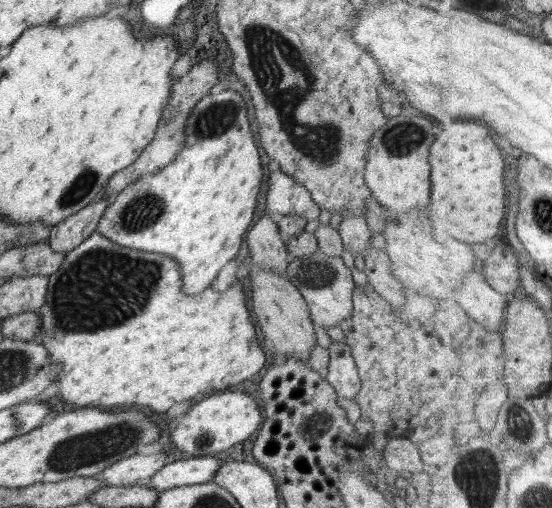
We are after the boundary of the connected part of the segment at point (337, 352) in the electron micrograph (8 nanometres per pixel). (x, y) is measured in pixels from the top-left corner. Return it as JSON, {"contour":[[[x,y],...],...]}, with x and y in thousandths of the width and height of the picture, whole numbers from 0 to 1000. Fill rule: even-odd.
{"contour":[[[601,671],[594,689],[591,750],[616,783],[641,787],[654,766],[654,746],[636,683],[629,675]]]}

